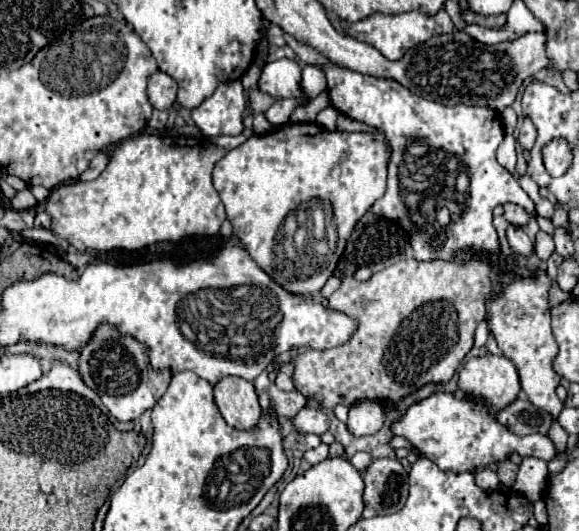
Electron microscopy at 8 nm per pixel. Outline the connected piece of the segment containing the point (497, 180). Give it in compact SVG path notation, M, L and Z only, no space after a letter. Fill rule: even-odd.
M335 64L321 66L321 68L327 74L327 94L333 106L341 114L347 114L359 122L379 128L381 132L385 132L385 136L391 142L393 152L391 152L391 164L389 164L387 190L385 190L385 196L377 200L371 210L375 216L395 220L409 234L413 258L427 260L427 262L453 260L459 252L497 256L501 252L501 242L491 222L491 212L497 204L505 204L505 202L525 206L529 214L539 222L539 228L553 234L555 230L553 222L535 212L533 200L519 186L517 178L511 172L507 172L495 158L495 150L503 140L501 120L497 112L493 112L491 108L479 108L479 106L467 106L467 104L441 106L409 92L405 86L401 86L395 80L365 76ZM463 168L465 168L465 180L469 182L469 190L465 190L465 196L455 188L455 178Z

